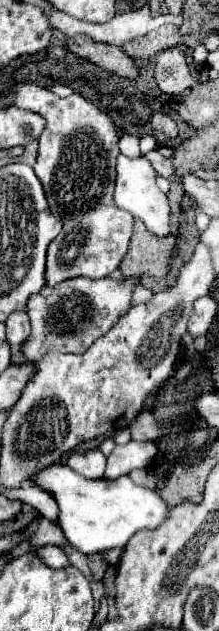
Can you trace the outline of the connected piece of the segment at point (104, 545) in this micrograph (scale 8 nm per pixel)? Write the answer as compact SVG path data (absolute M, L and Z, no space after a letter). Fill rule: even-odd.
M53 464L33 476L41 488L47 488L59 502L59 524L71 542L83 554L123 548L139 530L155 530L169 516L167 502L151 488L137 486L129 476L119 480L87 480L69 466Z

